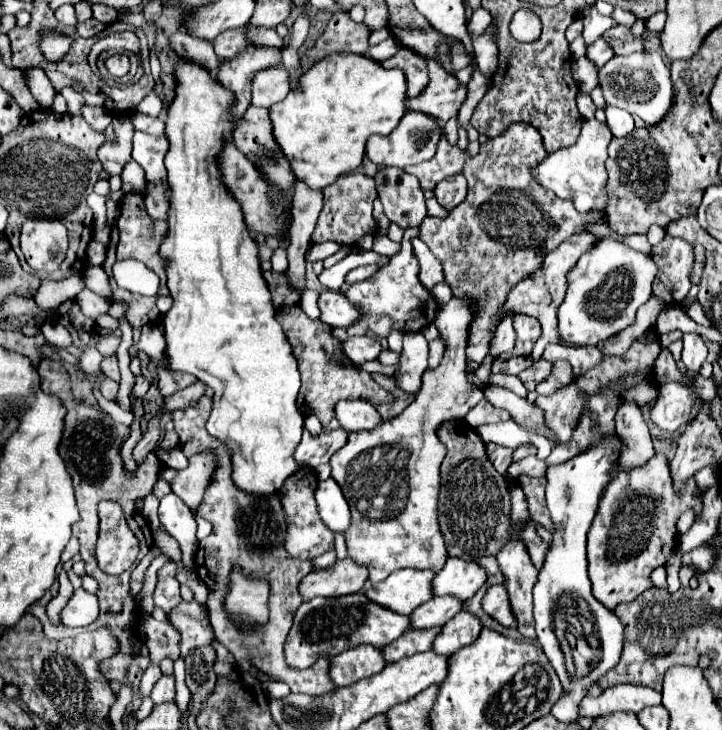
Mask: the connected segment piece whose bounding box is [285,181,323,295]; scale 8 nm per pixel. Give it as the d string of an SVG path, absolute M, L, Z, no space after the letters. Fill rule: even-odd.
M301 181L295 183L293 199L291 199L291 231L289 231L289 247L287 259L289 269L285 271L291 287L301 295L305 289L305 251L311 245L311 233L315 229L317 217L323 207L323 193L311 191Z

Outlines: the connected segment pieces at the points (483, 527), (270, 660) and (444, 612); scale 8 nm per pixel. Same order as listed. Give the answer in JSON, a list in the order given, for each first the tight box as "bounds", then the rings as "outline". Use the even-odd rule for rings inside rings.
[{"bounds":[437,421,517,559],"outline":[[[445,421],[437,429],[439,441],[447,447],[441,465],[441,493],[439,493],[439,523],[445,535],[449,557],[479,559],[483,555],[497,555],[499,549],[515,535],[511,521],[509,487],[517,479],[503,477],[495,471],[485,453],[481,437],[467,425],[467,421]]]},{"bounds":[173,397,335,695],"outline":[[[201,397],[193,407],[175,411],[173,423],[175,423],[175,431],[179,435],[179,447],[185,455],[195,455],[197,451],[211,449],[211,453],[215,453],[215,457],[219,457],[219,469],[215,471],[215,477],[211,479],[211,485],[205,491],[203,503],[197,509],[201,517],[205,517],[213,523],[213,531],[207,539],[203,539],[199,543],[199,551],[195,555],[195,573],[209,587],[209,617],[211,617],[215,637],[235,655],[237,665],[255,669],[257,679],[283,681],[291,687],[291,691],[299,691],[299,693],[309,693],[309,695],[327,693],[327,691],[335,689],[335,685],[331,685],[331,679],[327,673],[329,671],[327,659],[317,661],[315,667],[299,671],[299,669],[291,669],[291,667],[287,669],[285,655],[283,655],[283,645],[285,645],[285,639],[287,639],[293,625],[295,611],[301,605],[301,595],[297,591],[297,585],[299,585],[301,577],[311,573],[311,569],[313,569],[311,561],[297,561],[297,559],[289,557],[289,553],[283,549],[287,523],[285,523],[285,513],[283,513],[283,507],[281,507],[281,501],[277,495],[273,495],[273,497],[247,495],[233,485],[231,461],[229,461],[227,447],[219,439],[211,437],[205,429],[205,421],[209,417],[209,407],[211,407],[211,399]],[[233,563],[239,563],[247,573],[255,573],[257,577],[265,577],[271,583],[269,621],[263,629],[259,627],[251,635],[241,635],[237,625],[231,623],[229,617],[225,617],[223,597],[227,591],[227,577],[229,577]]]},{"bounds":[409,597,461,629],"outline":[[[433,597],[427,603],[419,605],[409,615],[411,629],[431,629],[445,625],[455,613],[461,611],[461,601],[457,597]]]}]

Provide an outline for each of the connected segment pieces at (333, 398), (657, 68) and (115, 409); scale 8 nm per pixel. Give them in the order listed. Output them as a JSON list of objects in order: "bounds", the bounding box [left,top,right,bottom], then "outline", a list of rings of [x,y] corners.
[{"bounds":[277,305,391,425],"outline":[[[299,305],[281,309],[277,313],[277,321],[281,323],[285,337],[293,347],[293,355],[299,363],[301,391],[299,391],[297,403],[303,411],[317,415],[321,423],[327,425],[335,417],[335,405],[339,401],[363,399],[363,401],[369,401],[371,405],[391,403],[391,393],[385,391],[381,385],[377,385],[371,375],[357,371],[355,365],[343,355],[341,343],[331,335],[331,327],[309,319]]]},{"bounds":[599,51,673,125],"outline":[[[657,51],[613,55],[599,69],[599,85],[607,105],[623,107],[631,115],[641,117],[647,125],[659,123],[673,105],[673,83],[671,83],[669,67],[663,63],[663,57]]]},{"bounds":[93,389,134,426],"outline":[[[93,389],[93,394],[102,410],[108,413],[112,419],[127,426],[132,425],[134,416],[130,411],[124,411],[117,402],[106,400],[99,390]]]}]

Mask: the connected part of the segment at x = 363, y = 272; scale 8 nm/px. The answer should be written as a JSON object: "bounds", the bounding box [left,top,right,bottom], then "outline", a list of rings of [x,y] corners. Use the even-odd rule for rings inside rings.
{"bounds":[347,265,381,283],"outline":[[[367,265],[367,267],[359,267],[359,269],[353,269],[353,271],[349,271],[349,275],[347,275],[347,281],[349,283],[357,283],[357,281],[363,281],[363,279],[367,279],[367,277],[371,277],[377,269],[381,269],[379,265]]]}

